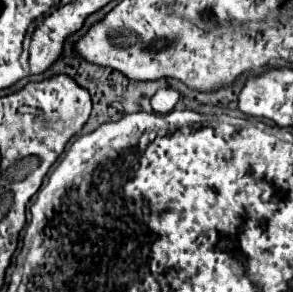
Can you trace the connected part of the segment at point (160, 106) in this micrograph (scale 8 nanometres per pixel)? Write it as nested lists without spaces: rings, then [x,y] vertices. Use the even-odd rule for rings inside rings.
[[[166,87],[166,89],[160,89],[154,97],[152,97],[152,109],[156,113],[168,113],[176,103],[178,103],[178,97],[180,93],[172,87]]]

